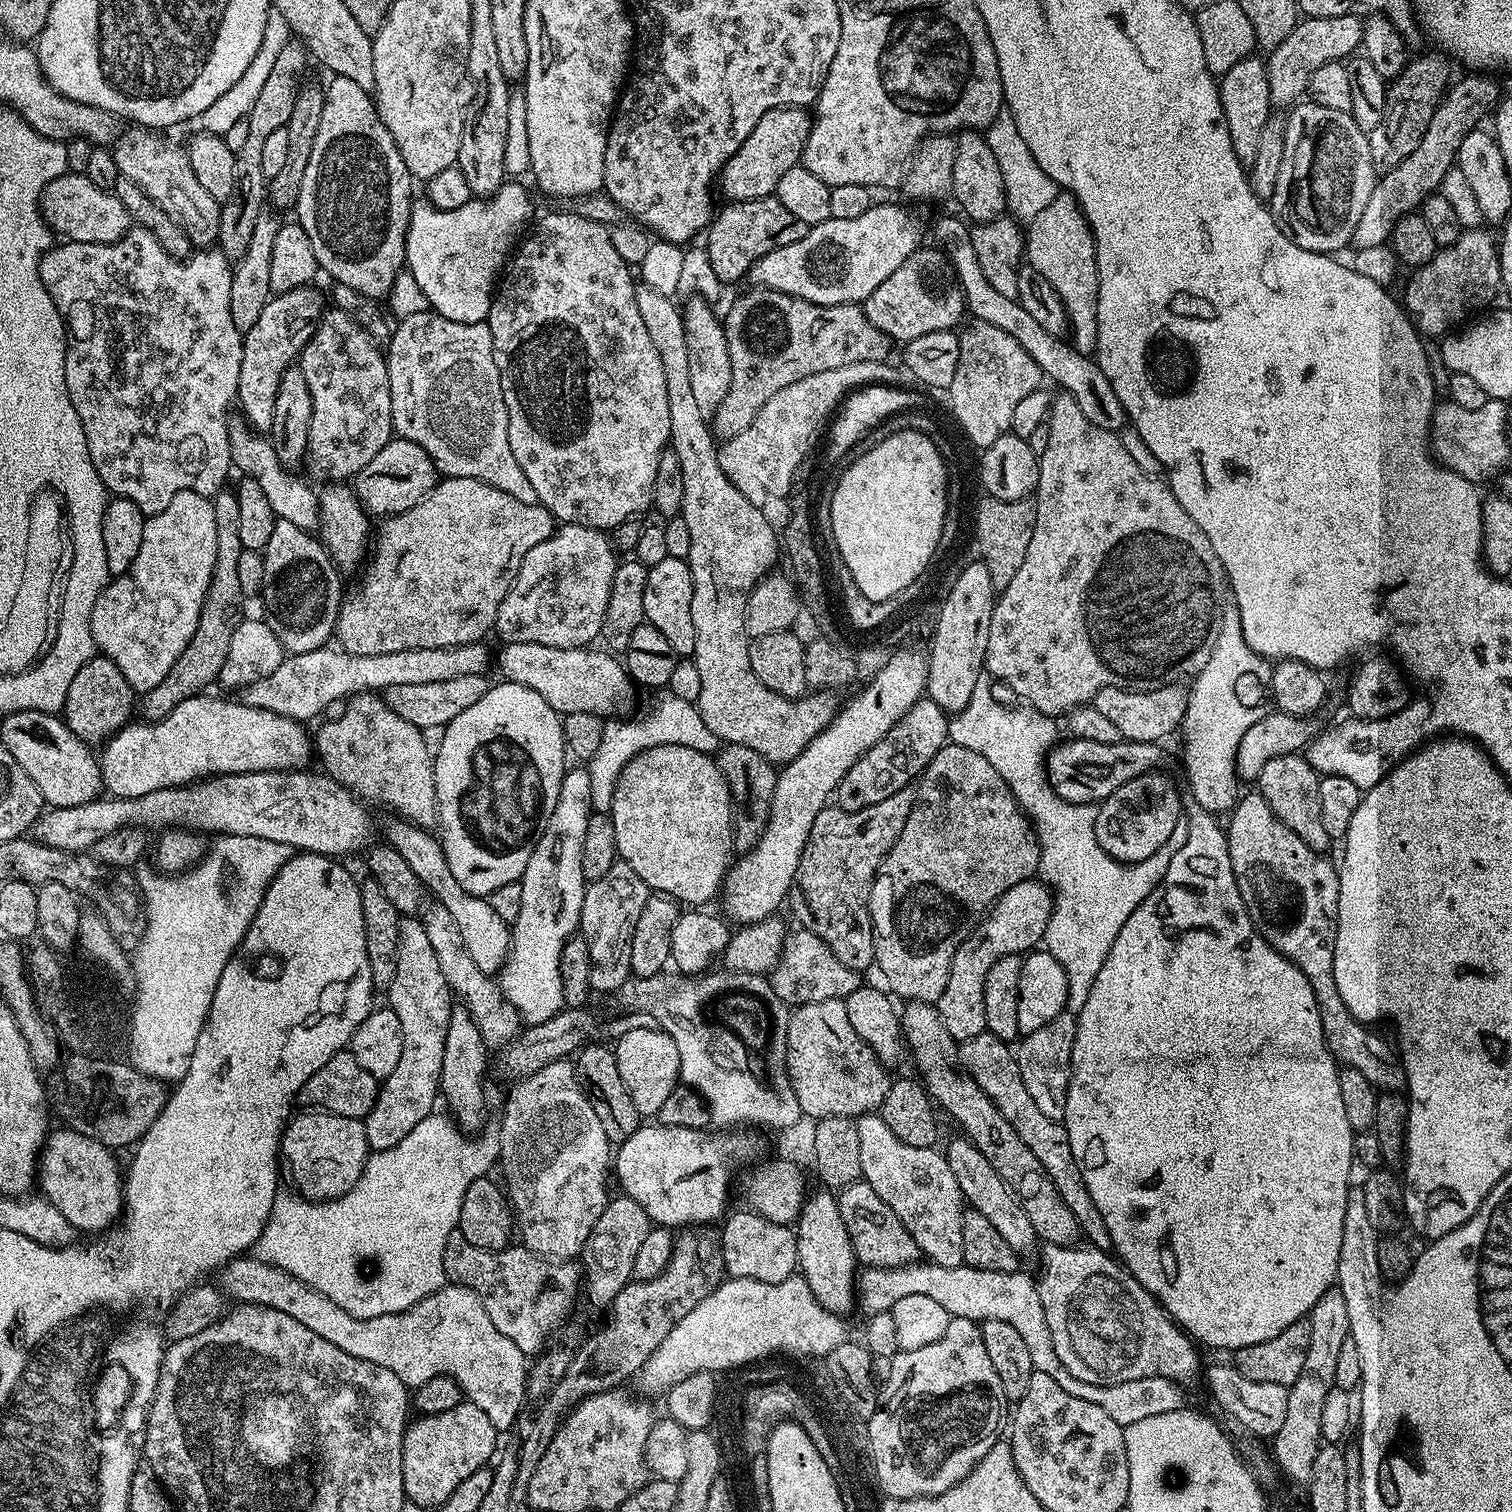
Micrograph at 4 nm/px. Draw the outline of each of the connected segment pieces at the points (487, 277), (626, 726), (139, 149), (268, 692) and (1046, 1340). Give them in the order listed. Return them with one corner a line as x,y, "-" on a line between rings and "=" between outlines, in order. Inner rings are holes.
511,182
501,184
500,189
491,196
471,198
454,210
437,209
427,199
417,199
413,203
406,230
404,263
406,269
414,276
419,289
425,294
429,309
437,312
442,318
450,318
450,322
485,323
490,314
490,306
498,281
518,241
529,231
533,220
531,194
522,185
511,184
=
671,694
665,695
665,697
665,700
658,701
641,720
620,720
624,718
604,720
602,746
594,754
594,758
586,761
586,767
590,774
590,802
593,813
611,813
618,778
624,767
639,752
667,744
690,746
694,750
709,754
720,751
722,742
703,722
702,714
699,713
697,705
693,701
683,700
=
132,126
111,145
114,162
118,162
118,170
123,179
134,182
188,236
188,240
197,249
204,250
217,243
218,222
220,221
221,201
210,198
210,193
203,189
190,167
190,158
183,147
174,148
163,140
163,135
149,130
143,126
-
128,132
128,133
127,133
=
481,642
434,650
398,650
373,656
355,656
336,646
294,652
285,655
274,674
266,674
266,678
258,678
258,682
243,689
242,700
251,708
309,722
335,700
344,702
362,692
375,693
380,690
378,688
387,690
394,686
422,686
422,682
447,682
449,678
484,676
488,663
494,660
486,645
=
931,1262
907,1264
901,1268
864,1268
858,1276
858,1308
864,1314
873,1312
890,1312
898,1298
906,1298
909,1294
926,1294
941,1303
949,1317
970,1318
977,1322
997,1320
1010,1322
1026,1346
1030,1349
1030,1362
1035,1371
1050,1374
1062,1390
1074,1394
1074,1398
1086,1398
1086,1402
1094,1402
1094,1406
1102,1406
1114,1422
1122,1425
1142,1422
1142,1418
1154,1418
1154,1414
1166,1414
1178,1410
1184,1403
1180,1393
1181,1385
1174,1380
1161,1376
1154,1378
1134,1378
1134,1382
1118,1382
1117,1384
1091,1384
1082,1382
1058,1362
1058,1354
1054,1354
1054,1346
1050,1338
1050,1326
1046,1326
1046,1310
1042,1310
1042,1298
1037,1281
1032,1280
1024,1270
1015,1272
995,1272
994,1270
978,1270
961,1266
951,1268

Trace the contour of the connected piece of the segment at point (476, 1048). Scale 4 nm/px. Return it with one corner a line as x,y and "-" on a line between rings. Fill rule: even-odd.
453,1007
450,1026
446,1029
446,1054
442,1054
440,1075
440,1096
448,1103
447,1111
457,1125
464,1130
476,1130
485,1123
484,1116
484,1071
490,1068
490,1056
484,1046
484,1039
467,1008

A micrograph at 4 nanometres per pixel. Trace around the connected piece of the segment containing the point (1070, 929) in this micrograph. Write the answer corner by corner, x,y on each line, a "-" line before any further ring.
982,678
978,686
974,686
974,695
966,706
966,710
955,713
948,721
948,739
958,746
966,746
982,754
998,774
1010,786
1012,797
1017,804
1024,809
1025,816
1032,821
1032,827
1036,830
1036,837
1040,843
1040,861
1036,867
1039,879
1052,889
1054,903
1050,922
1046,926
1042,944
1048,953
1058,962
1062,962
1062,970
1066,970
1066,986
1068,997
1066,998
1066,1010
1072,1016
1079,1016
1082,1006
1086,1006
1086,998
1090,998
1090,986
1094,986
1094,978
1098,978
1098,970
1102,970
1102,962
1106,962
1106,954
1110,954
1110,946
1114,946
1114,938
1118,938
1118,930
1126,926
1126,918
1134,914
1138,906
1154,891
1162,882
1166,870
1170,866
1170,858
1182,850
1182,846
1188,844
1187,822
1181,818
1170,833
1170,838
1137,864
1124,864
1115,860
1102,846
1098,846
1098,834
1096,833
1095,803
1071,804
1064,801
1051,787
1046,771
1046,757
1050,749
1057,743
1057,721
1051,716
1046,716
1027,706
1020,708
1003,708
996,701
994,693
988,689
989,681

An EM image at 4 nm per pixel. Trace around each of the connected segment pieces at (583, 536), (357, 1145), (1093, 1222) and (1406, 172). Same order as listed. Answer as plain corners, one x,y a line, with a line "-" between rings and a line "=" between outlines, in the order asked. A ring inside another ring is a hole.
560,524
546,542
538,542
538,546
522,558
522,566
506,598
502,598
502,606
498,606
495,635
500,635
504,644
534,642
538,646
559,648
591,645
602,630
602,618
606,618
606,602
610,602
610,582
614,582
617,563
618,552
607,531
577,524
=
319,1110
293,1115
280,1140
280,1156
292,1171
295,1191
306,1200
337,1200
358,1182
370,1149
363,1120
342,1118
=
985,1030
982,1034
974,1034
974,1038
959,1041
961,1066
974,1078
974,1082
985,1091
986,1097
1001,1111
1002,1117
1014,1126
1014,1130
1022,1142
1038,1156
1047,1174
1053,1179
1054,1186
1065,1200
1070,1213
1077,1220
1079,1233
1093,1248
1108,1250
1112,1247
1110,1230
1106,1230
1106,1221
1098,1214
1098,1206
1094,1206
1094,1198
1090,1198
1090,1190
1086,1190
1086,1182
1082,1182
1082,1174
1074,1162
1074,1154
1070,1150
1070,1138
1066,1134
1063,1123
1054,1118
1046,1118
1034,1098
1022,1083
1022,1074
1018,1070
1015,1051
1009,1041
998,1038
=
1464,74
1460,81
1453,83
1443,93
1440,105
1434,110
1434,118
1430,118
1430,126
1426,134
1422,134
1422,142
1414,146
1408,155
1394,170
1383,173
1374,186
1374,194
1370,194
1370,202
1366,202
1366,210
1352,235
1352,244
1360,248
1380,248
1389,243
1394,226
1403,216
1415,213
1427,196
1433,195
1443,185
1446,174
1456,164
1458,146
1462,146
1462,138
1466,134
1477,131
1480,119
1491,113
1502,99
1500,84
1492,74

